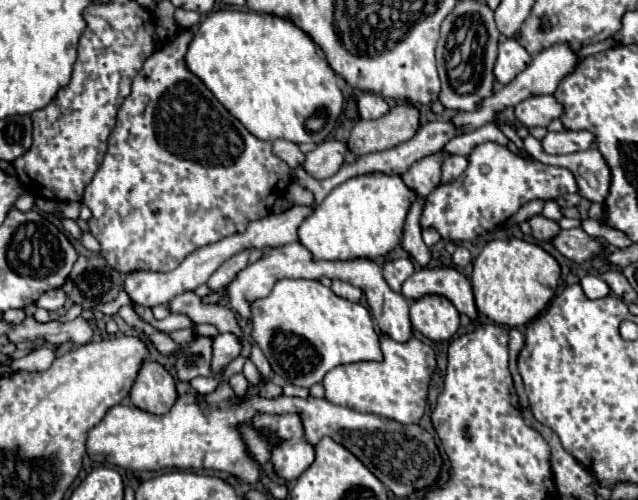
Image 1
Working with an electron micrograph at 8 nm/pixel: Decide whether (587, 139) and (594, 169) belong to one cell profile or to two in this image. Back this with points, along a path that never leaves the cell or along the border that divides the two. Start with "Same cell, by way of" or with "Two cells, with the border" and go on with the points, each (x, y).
Two cells, with the border (539, 141), (541, 143), (541, 148), (547, 154), (550, 155), (567, 155), (570, 153), (576, 153), (576, 151), (588, 150), (594, 146)

